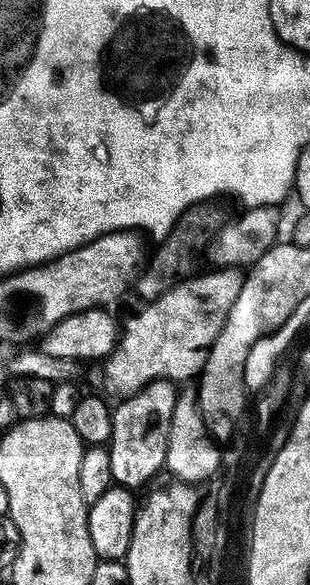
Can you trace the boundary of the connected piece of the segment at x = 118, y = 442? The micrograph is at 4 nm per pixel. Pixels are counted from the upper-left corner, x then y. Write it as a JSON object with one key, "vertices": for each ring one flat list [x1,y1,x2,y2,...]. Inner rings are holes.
{"vertices":[[167,379,147,383,141,391,121,398,112,412,112,437,107,444,112,478,129,489,151,484,164,467,166,445,170,437,170,417,174,417,177,388]]}

